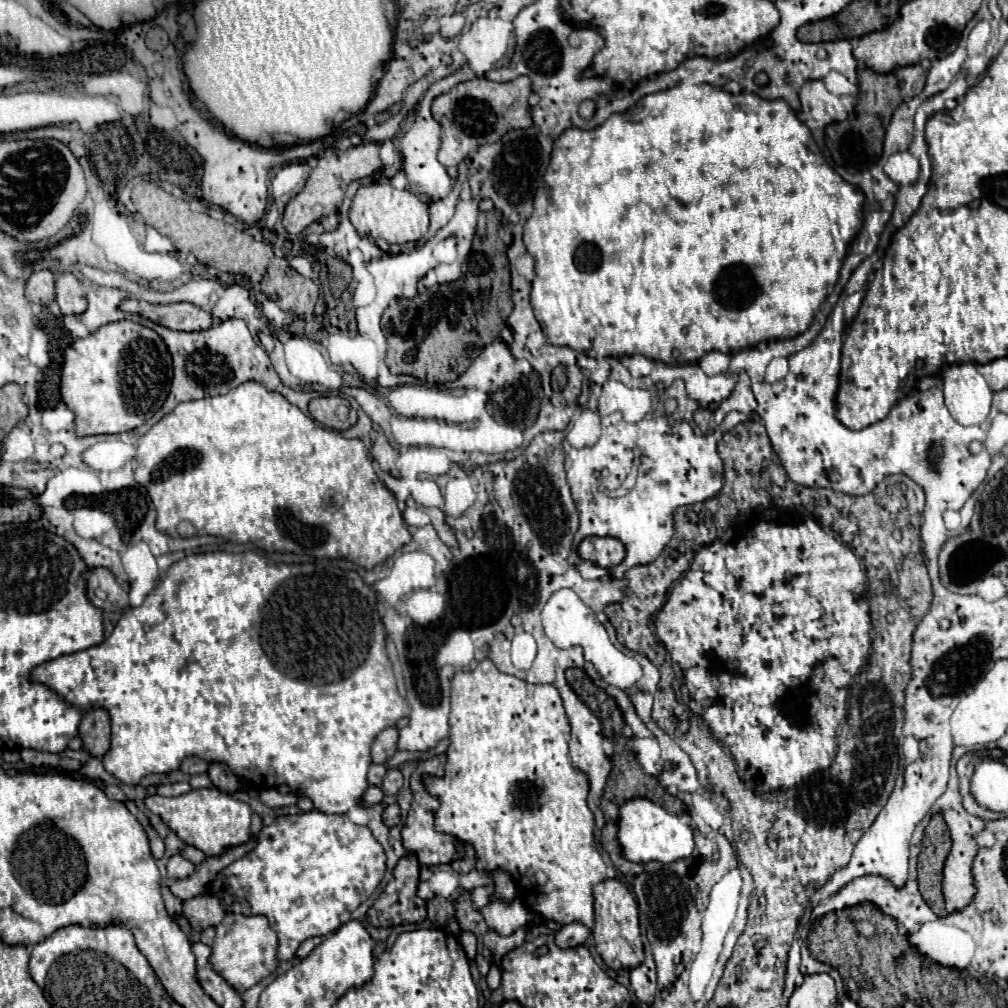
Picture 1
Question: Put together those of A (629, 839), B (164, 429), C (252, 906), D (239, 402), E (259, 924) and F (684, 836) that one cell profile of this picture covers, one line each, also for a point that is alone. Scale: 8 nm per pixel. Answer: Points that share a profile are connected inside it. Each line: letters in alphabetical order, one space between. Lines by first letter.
A F
B D
C
E

